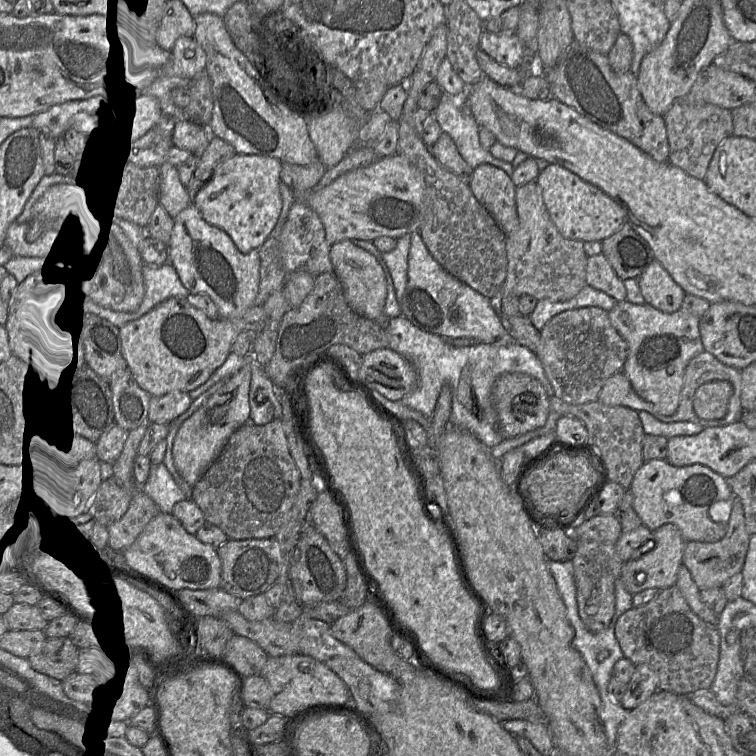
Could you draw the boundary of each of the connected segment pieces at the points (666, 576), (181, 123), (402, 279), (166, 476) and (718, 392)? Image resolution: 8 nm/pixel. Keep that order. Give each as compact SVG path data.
M671 523L664 524L653 531L653 547L637 559L624 563L621 569L621 579L625 589L632 595L650 588L659 590L676 585L678 571L682 563L686 541L680 530Z
M187 119L176 121L172 133L173 147L186 150L200 156L207 148L213 136L207 127L203 127Z
M411 234L397 239L397 246L390 252L382 253L382 258L390 271L398 302L402 298L408 281L408 253Z
M163 463L150 465L149 477L142 490L154 501L161 513L172 513L177 502L187 499Z
M714 380L701 385L693 397L695 413L705 420L723 417L732 392L732 385L724 380Z

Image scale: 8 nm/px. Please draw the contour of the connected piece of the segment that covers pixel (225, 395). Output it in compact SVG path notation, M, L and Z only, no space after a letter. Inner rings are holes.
M250 362L229 378L226 384L196 410L179 428L174 439L172 457L174 466L182 479L191 487L205 474L218 458L229 437L249 422Z

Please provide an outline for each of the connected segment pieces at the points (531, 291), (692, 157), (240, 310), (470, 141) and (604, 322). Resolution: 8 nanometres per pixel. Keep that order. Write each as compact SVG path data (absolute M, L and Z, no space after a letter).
M536 181L529 182L527 184L518 186L515 191L516 194L516 207L517 207L517 214L519 219L518 228L506 235L506 255L507 255L507 275L505 281L502 285L498 298L495 300L496 303L499 303L500 299L507 295L515 295L521 297L522 295L531 295L535 297L537 300L541 299L548 299L550 301L566 301L573 297L575 297L586 285L586 266L587 266L587 259L588 256L584 251L584 242L581 240L570 240L563 237L560 232L557 230L556 226L554 225L553 221L550 218L550 215L547 211L547 208L544 204L542 191Z
M682 99L672 105L664 119L669 145L668 162L691 177L703 180L718 145L733 136L731 111L713 104L691 105Z
M192 203L174 219L174 226L167 245L168 260L182 284L191 292L208 295L217 306L222 318L240 317L254 306L259 292L259 250L246 254L240 252L230 236L207 223Z
M468 91L458 96L443 92L439 105L433 112L442 132L446 132L455 142L462 158L475 169L481 164L491 164L504 170L511 177L514 168L511 163L497 159L485 150L479 142L480 126L467 105Z
M589 306L553 316L540 331L535 353L552 385L553 395L569 404L584 404L598 400L607 379L622 371L628 345L611 324L608 312Z

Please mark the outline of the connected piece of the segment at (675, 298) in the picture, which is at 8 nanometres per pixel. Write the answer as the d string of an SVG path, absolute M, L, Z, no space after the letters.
M657 260L637 280L645 303L667 314L682 307L686 293Z

